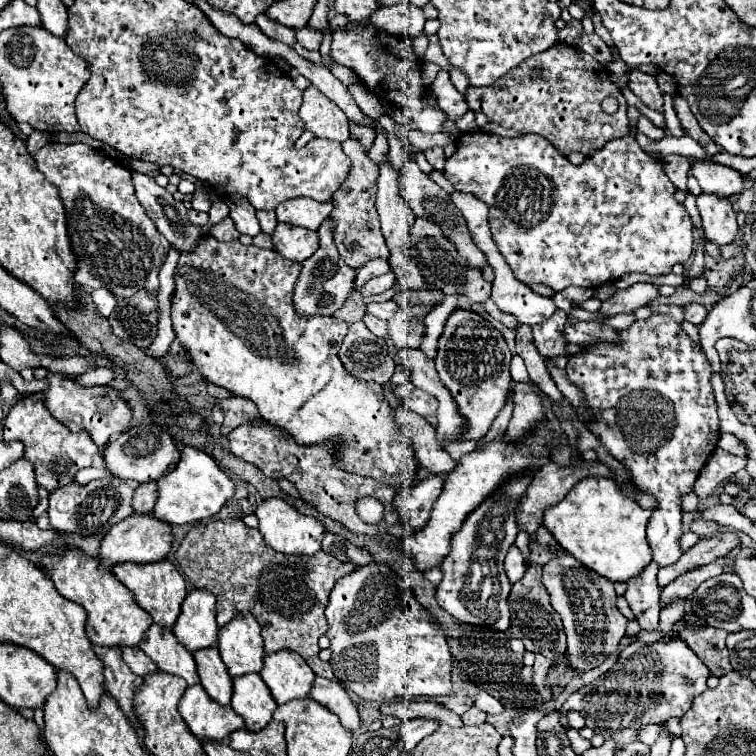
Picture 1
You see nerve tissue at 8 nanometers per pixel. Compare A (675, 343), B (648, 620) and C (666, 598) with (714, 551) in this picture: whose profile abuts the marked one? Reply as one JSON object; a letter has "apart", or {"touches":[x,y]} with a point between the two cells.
{"A":{"touches":[672,564]},"B":{"touches":[657,578]},"C":{"touches":[696,568]}}

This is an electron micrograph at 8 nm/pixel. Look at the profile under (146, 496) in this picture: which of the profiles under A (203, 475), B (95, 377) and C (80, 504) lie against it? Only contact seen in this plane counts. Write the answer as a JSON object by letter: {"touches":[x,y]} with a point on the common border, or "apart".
{"A":{"touches":[157,497]},"B":"apart","C":{"touches":[132,498]}}

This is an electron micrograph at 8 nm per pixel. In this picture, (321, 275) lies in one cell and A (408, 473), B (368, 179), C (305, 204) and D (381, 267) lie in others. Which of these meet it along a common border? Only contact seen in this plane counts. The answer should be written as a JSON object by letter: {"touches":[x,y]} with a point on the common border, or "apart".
{"A":{"touches":[293,304]},"B":{"touches":[337,248]},"C":{"touches":[322,223]},"D":{"touches":[353,280]}}

